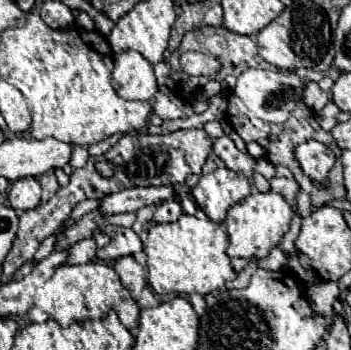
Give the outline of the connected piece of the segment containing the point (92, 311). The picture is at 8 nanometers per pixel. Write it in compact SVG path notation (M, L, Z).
M92 261L86 265L60 265L56 273L36 289L34 305L48 313L54 321L58 321L62 327L72 325L74 321L84 321L84 319L102 319L108 315L110 309L114 309L120 317L120 323L126 329L136 329L138 327L138 305L130 297L128 289L120 283L120 277L116 271L100 261Z

